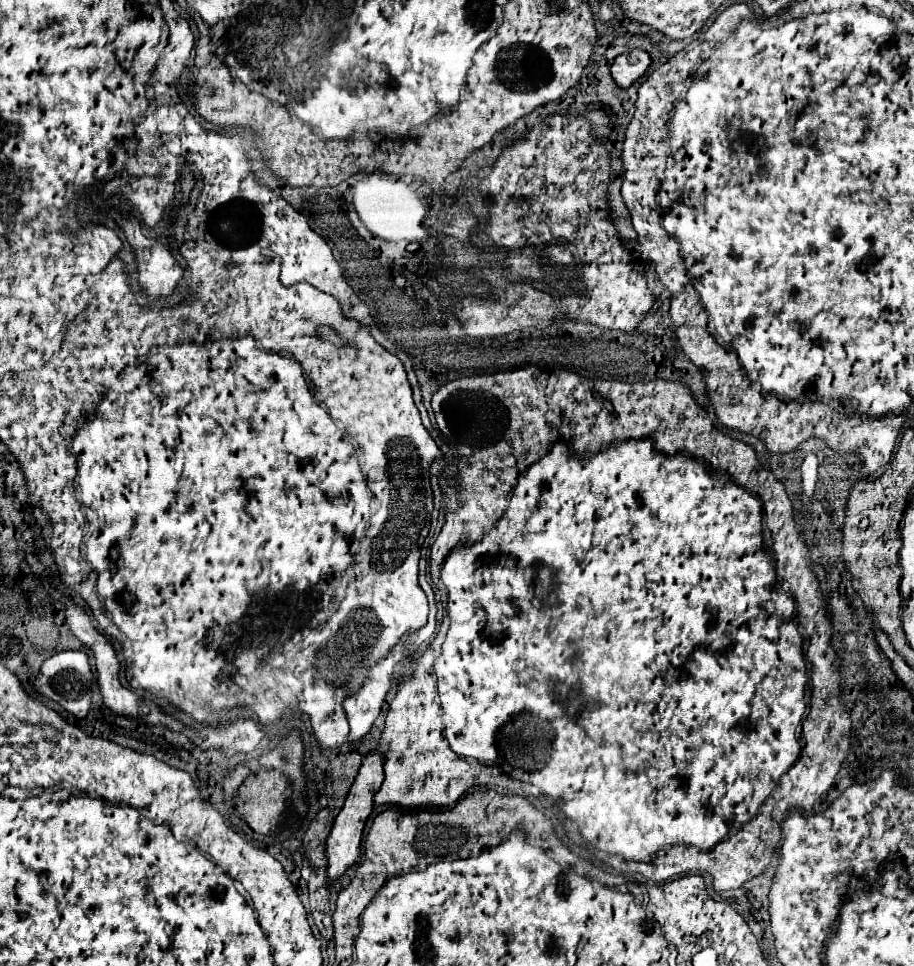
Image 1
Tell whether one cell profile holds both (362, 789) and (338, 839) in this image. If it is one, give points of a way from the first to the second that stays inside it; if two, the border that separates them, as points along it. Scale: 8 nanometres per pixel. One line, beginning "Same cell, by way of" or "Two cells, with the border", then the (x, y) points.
Same cell, by way of (355, 816)

